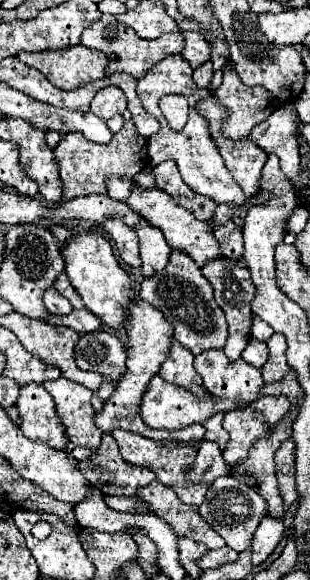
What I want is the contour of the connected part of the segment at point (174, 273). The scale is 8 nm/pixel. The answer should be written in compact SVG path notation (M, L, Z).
M172 250L164 272L156 272L154 276L144 276L140 284L140 298L164 312L164 316L174 326L174 338L194 356L210 348L224 348L228 336L228 324L224 312L220 310L220 306L212 296L210 282L202 276L198 264L190 256L184 256L184 252Z

